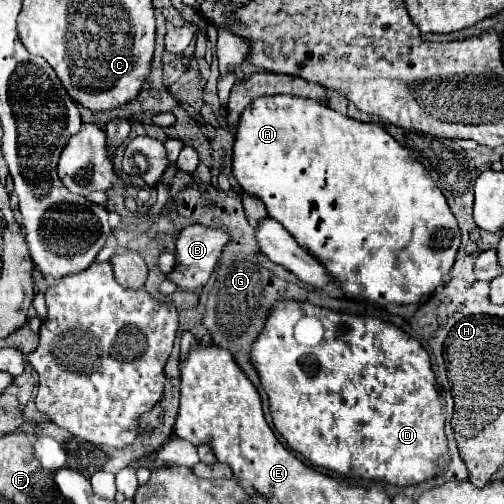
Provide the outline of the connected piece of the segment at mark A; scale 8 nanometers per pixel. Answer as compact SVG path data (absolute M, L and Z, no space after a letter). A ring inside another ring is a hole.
M274 94L274 96L260 96L256 100L252 100L240 114L240 122L238 122L238 130L234 136L234 148L232 148L232 176L236 178L238 186L242 192L246 194L254 194L256 198L260 198L266 206L266 212L270 218L278 220L292 236L294 240L306 248L312 256L316 256L316 260L320 260L330 274L336 278L336 282L346 290L346 292L356 292L346 288L346 284L354 282L354 286L362 286L364 288L364 298L378 302L378 304L418 304L424 296L430 296L438 286L442 286L442 278L444 274L450 272L454 260L456 260L456 252L460 246L460 228L458 222L454 218L454 214L448 208L448 202L444 198L444 194L436 188L434 180L430 178L426 168L414 160L410 156L410 152L400 146L382 126L378 124L368 124L368 122L358 122L350 116L344 116L324 104L318 104L316 100L308 100L308 98L300 98L294 94Z

